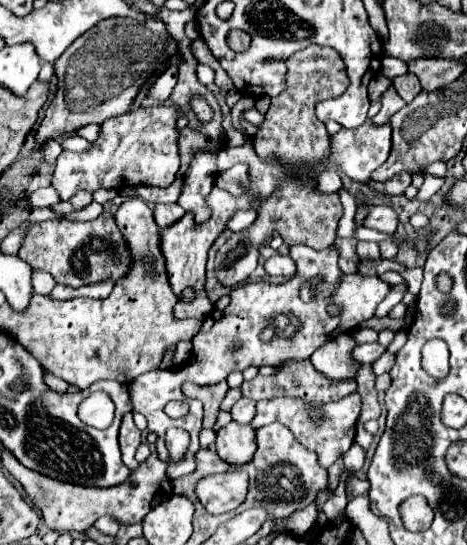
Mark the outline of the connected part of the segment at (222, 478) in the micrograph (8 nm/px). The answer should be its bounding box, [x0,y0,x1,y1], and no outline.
[196,470,248,514]

